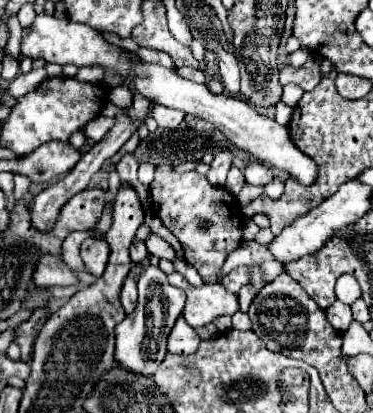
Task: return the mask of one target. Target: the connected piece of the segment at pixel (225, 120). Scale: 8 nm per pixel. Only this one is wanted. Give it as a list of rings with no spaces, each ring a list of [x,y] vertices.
[[[140,61],[136,67],[136,91],[142,93],[144,97],[148,97],[150,101],[158,101],[166,107],[180,109],[188,115],[194,115],[198,119],[206,119],[206,121],[214,123],[214,127],[220,129],[236,149],[252,155],[254,159],[266,163],[268,167],[274,167],[280,173],[296,179],[300,185],[312,187],[316,183],[316,173],[318,173],[316,163],[306,153],[296,149],[296,145],[292,145],[292,139],[288,137],[288,129],[284,125],[276,123],[274,119],[270,119],[268,115],[258,113],[256,107],[252,107],[250,103],[244,103],[232,95],[214,95],[208,91],[206,85],[198,85],[194,81],[180,79],[180,75],[176,75],[176,71],[160,67],[160,65],[150,65],[144,61]]]

